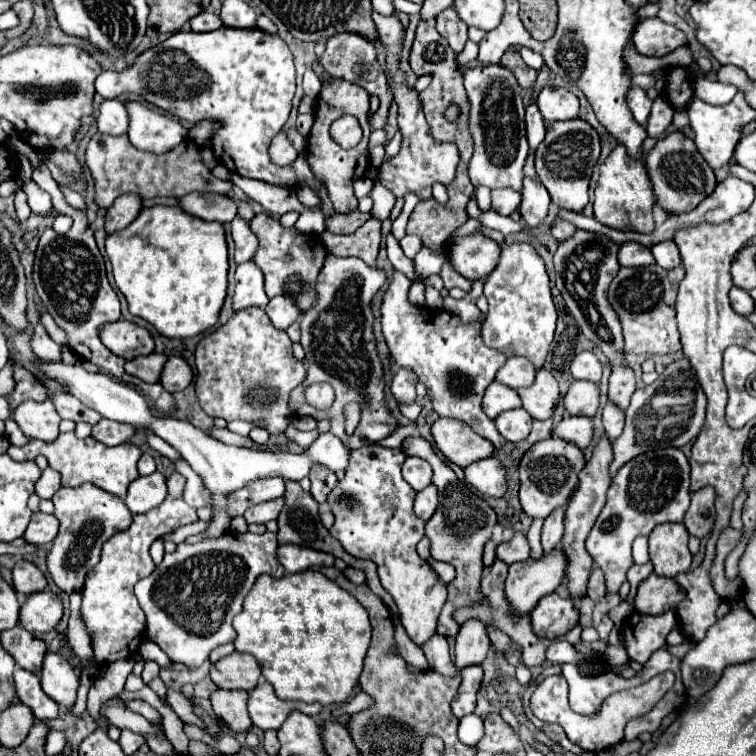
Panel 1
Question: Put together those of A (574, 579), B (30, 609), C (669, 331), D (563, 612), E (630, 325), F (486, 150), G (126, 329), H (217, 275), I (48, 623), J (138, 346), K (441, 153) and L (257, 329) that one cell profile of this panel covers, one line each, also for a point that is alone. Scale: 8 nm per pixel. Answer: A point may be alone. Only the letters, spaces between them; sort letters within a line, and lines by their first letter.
A
B I
C E
D
F
G J
H
K
L

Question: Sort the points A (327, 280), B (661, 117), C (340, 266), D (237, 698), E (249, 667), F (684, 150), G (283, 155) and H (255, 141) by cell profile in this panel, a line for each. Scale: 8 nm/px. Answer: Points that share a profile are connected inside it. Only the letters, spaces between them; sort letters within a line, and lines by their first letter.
A C
B
D
E
F
G
H

